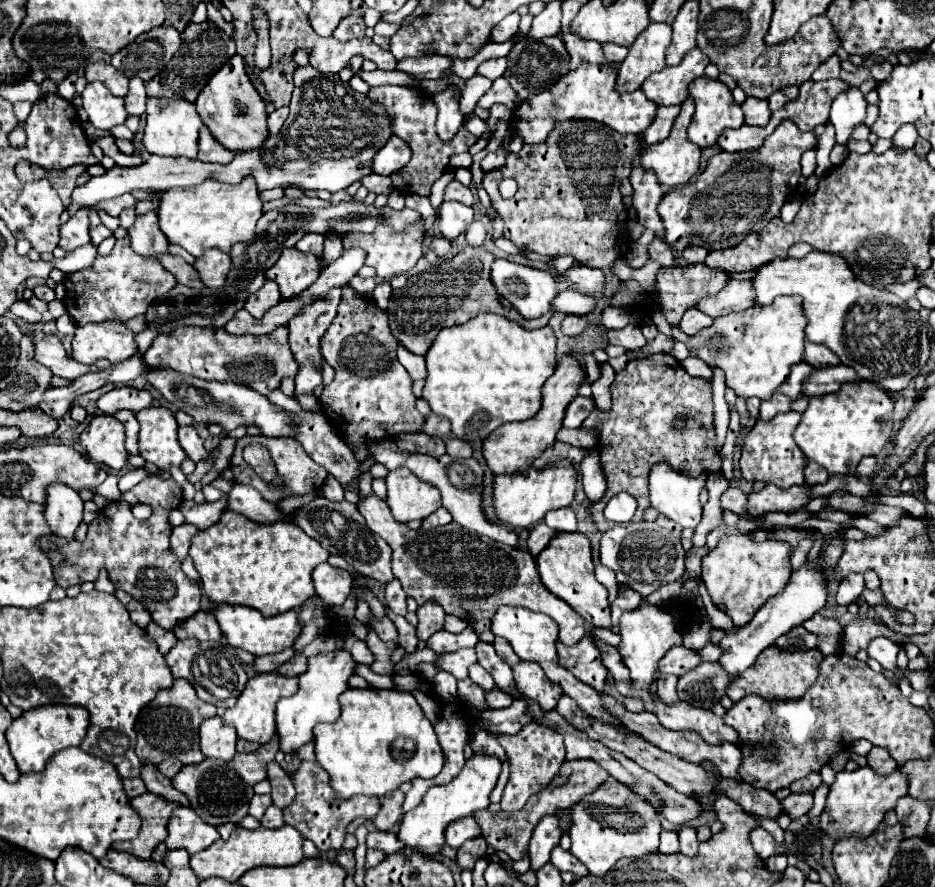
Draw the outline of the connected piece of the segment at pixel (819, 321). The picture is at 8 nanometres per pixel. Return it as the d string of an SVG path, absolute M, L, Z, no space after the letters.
M814 250L802 260L794 260L794 258L780 260L778 258L778 260L772 260L770 264L758 268L756 276L752 278L752 284L756 290L756 300L762 306L770 304L780 294L802 296L804 312L808 318L806 340L810 340L814 344L824 344L836 356L840 356L840 362L844 366L852 366L860 378L870 382L870 376L874 376L874 372L870 372L870 368L866 368L866 360L858 360L858 356L854 356L854 352L850 352L850 344L844 342L844 326L846 326L848 312L854 308L854 304L858 300L862 300L862 296L870 296L870 286L856 280L854 272L850 270L850 266L846 264L846 260L842 256Z

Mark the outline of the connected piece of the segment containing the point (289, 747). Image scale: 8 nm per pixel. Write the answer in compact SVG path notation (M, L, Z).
M334 650L328 654L316 654L308 658L308 670L298 676L298 692L282 698L276 706L276 724L280 736L280 748L286 754L294 754L302 744L314 738L312 728L318 722L334 722L340 716L338 696L348 690L350 676L356 674L358 662L346 650Z

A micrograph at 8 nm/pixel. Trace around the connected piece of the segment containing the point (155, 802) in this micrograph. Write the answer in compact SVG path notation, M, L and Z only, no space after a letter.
M146 792L138 798L132 800L134 810L138 810L138 814L142 816L142 828L136 840L128 840L128 842L118 842L112 848L128 852L136 858L148 860L150 854L154 852L154 848L166 840L168 836L168 818L172 814L174 808L178 808L178 802L170 802L162 796L156 796L152 792Z

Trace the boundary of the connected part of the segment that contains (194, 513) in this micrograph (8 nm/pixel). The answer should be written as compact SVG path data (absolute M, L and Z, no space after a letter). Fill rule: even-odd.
M222 496L222 498L216 500L216 502L196 504L196 502L184 500L184 502L180 504L180 512L184 514L186 522L198 526L200 530L204 530L204 528L216 524L226 508L228 508L228 498L226 498L226 496Z

